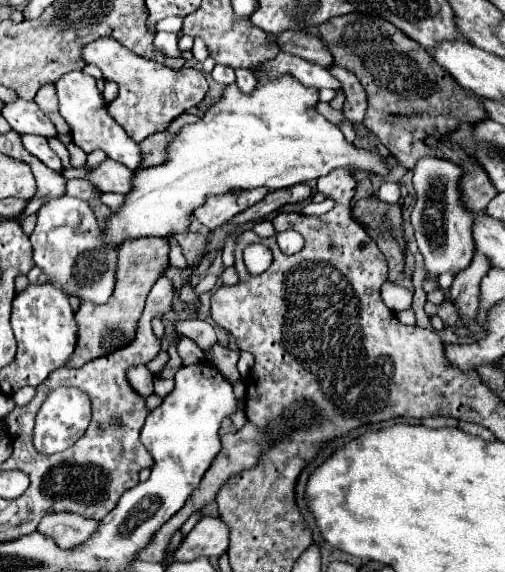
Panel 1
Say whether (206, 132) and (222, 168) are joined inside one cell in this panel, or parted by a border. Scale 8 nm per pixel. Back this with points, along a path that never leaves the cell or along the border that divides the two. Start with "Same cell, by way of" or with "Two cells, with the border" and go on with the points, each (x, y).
Same cell, by way of (227, 161)

